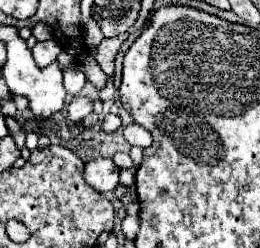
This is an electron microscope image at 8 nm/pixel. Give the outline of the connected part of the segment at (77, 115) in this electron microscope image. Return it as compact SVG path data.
M75 97L67 107L69 119L75 121L75 123L83 121L91 111L93 111L93 101L89 97Z

